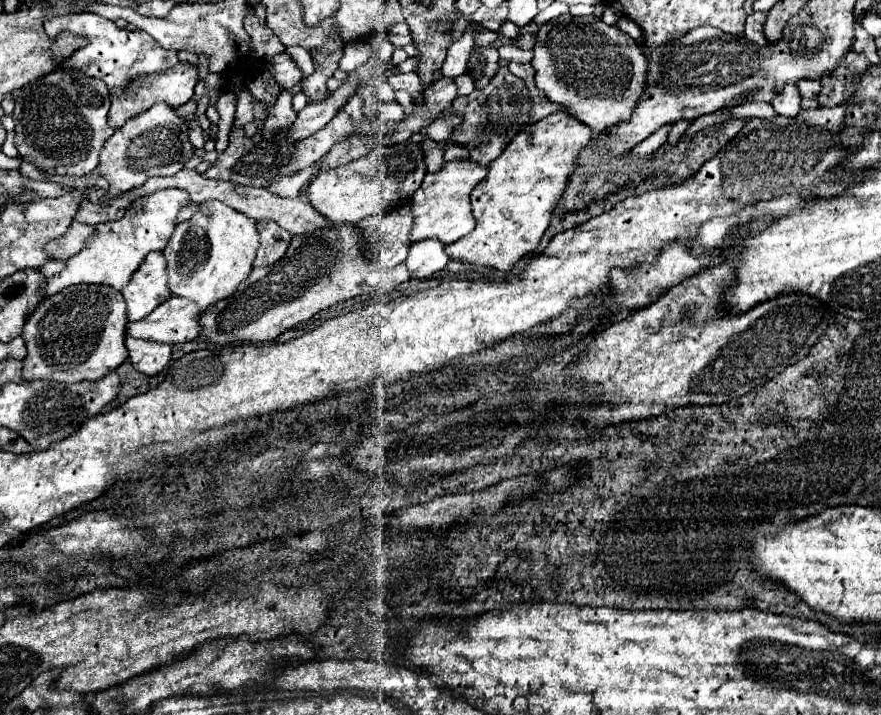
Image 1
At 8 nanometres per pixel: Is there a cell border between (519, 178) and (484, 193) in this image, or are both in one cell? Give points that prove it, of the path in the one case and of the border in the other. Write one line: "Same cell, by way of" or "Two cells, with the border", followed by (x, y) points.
Same cell, by way of (512, 186)

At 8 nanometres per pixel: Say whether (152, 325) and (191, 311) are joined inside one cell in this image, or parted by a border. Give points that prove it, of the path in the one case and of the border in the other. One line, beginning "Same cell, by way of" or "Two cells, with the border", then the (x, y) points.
Same cell, by way of (154, 327)

